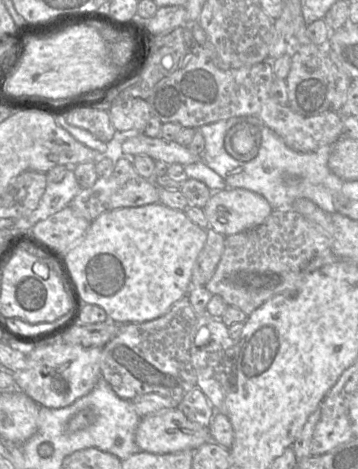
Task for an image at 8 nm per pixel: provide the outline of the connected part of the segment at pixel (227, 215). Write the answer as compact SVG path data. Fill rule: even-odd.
M242 188L213 192L203 208L209 227L228 237L262 224L273 212L260 194Z

